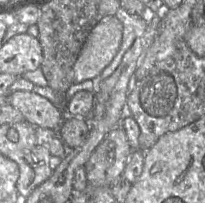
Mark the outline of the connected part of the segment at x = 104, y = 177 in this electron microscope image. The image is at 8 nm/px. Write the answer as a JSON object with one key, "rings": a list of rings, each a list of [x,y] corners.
{"rings":[[[119,124],[96,146],[84,164],[87,185],[110,187],[122,175],[131,152],[125,130]]]}

